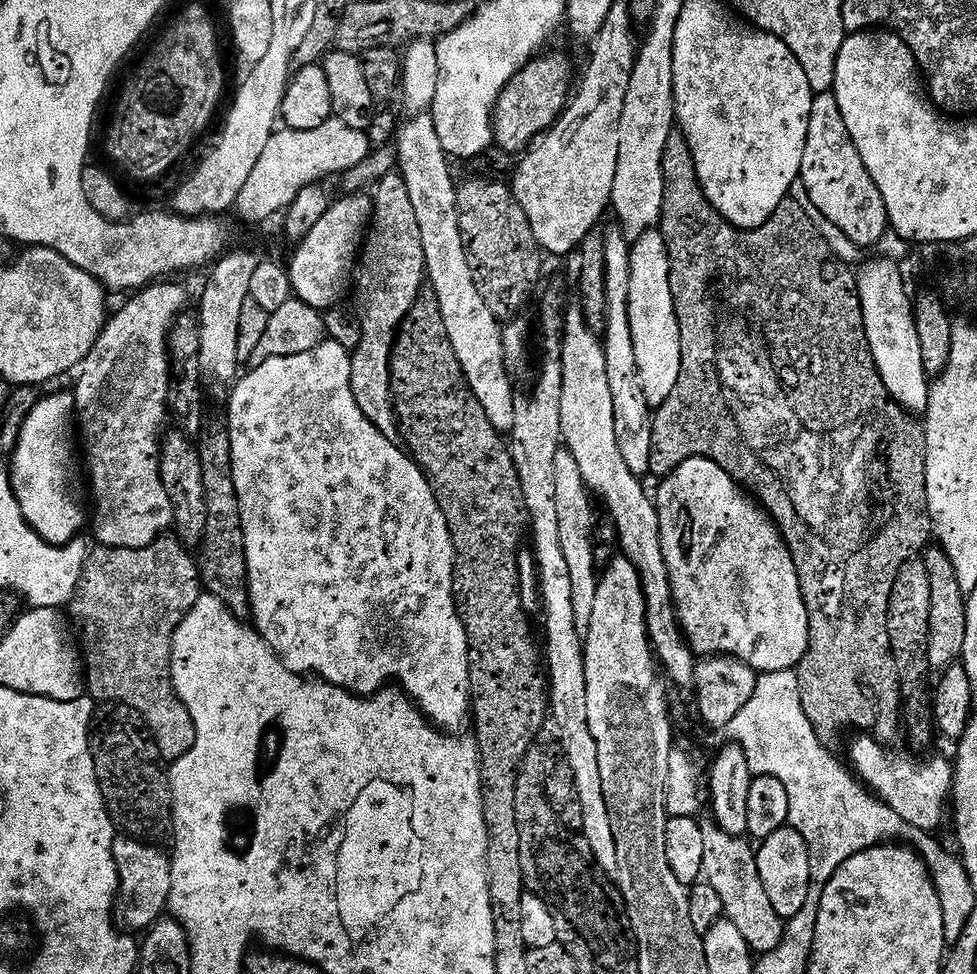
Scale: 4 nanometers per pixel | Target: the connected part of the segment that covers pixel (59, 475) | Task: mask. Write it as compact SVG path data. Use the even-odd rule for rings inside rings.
M71 391L56 392L53 396L37 399L34 410L30 410L30 418L20 431L16 450L10 457L10 479L12 489L18 498L18 506L26 518L26 522L48 544L69 544L81 535L80 527L85 527L86 512L80 501L80 492L76 488L68 488L68 479L72 476L72 444L68 441L68 427L74 424L74 396Z

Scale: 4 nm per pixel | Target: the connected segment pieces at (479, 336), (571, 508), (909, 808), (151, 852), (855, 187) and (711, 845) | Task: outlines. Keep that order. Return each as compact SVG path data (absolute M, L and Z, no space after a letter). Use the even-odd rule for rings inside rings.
M416 114L409 124L401 123L398 135L394 140L394 151L398 161L398 171L403 176L410 190L410 202L414 202L414 215L418 218L418 230L422 230L422 250L424 251L424 270L427 283L435 290L438 306L442 310L442 318L446 326L446 334L450 338L450 346L454 346L454 354L464 371L464 379L472 393L478 398L482 410L486 410L486 418L501 434L511 433L514 426L514 414L518 397L512 393L512 382L508 378L510 370L504 365L504 351L500 341L501 321L490 314L490 306L482 302L482 294L478 294L478 286L474 286L474 274L470 274L470 262L466 262L466 254L462 246L462 232L458 230L458 206L456 205L457 181L452 181L452 172L448 169L449 157L442 150L442 141L438 139L438 130L434 130L431 115Z
M562 448L554 458L554 503L558 506L558 538L562 540L562 555L566 558L566 567L570 570L570 587L574 590L574 618L576 619L576 625L580 630L587 630L590 626L590 614L594 610L594 594L596 593L596 581L598 579L598 568L596 572L596 552L592 549L592 527L596 524L596 516L592 513L594 497L585 486L584 479L582 478L582 472L578 467L578 462L575 461L574 456L565 448Z
M860 734L855 738L857 740L848 752L855 775L882 803L890 806L890 810L894 810L894 814L898 814L902 822L918 826L918 830L923 832L935 833L936 827L944 820L944 811L949 811L950 808L953 761L944 756L919 760L918 757L907 756L904 752L888 752L892 750L870 735Z
M118 838L112 844L112 849L114 866L120 879L120 890L114 905L115 915L121 925L125 924L125 929L147 930L165 915L168 906L172 889L172 861L169 853L163 852L155 843L131 838Z
M821 92L812 101L800 179L806 184L814 207L863 250L876 246L889 231L886 202L882 202L882 194L854 146L850 130L842 122L842 110L838 110L838 102L831 92Z
M715 822L701 823L702 830L702 876L707 884L722 898L723 915L746 938L753 953L763 954L774 950L782 942L785 921L774 914L770 898L766 895L764 873L758 852L744 838L733 838L724 833Z

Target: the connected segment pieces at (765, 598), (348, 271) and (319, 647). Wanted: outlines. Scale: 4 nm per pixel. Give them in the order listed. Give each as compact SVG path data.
M701 456L690 458L682 462L670 475L659 481L660 489L654 492L656 513L660 516L660 537L662 538L662 558L666 562L666 570L672 587L672 600L676 604L676 617L680 619L680 627L684 629L684 638L689 648L697 657L706 656L732 656L744 664L749 664L758 674L777 672L778 670L793 670L802 662L808 649L810 626L808 625L808 611L806 602L802 598L798 570L794 566L794 558L786 546L784 537L776 521L760 507L759 503L745 489L741 488L735 480L714 462Z
M368 194L348 195L352 196L337 199L326 214L322 214L306 238L295 245L296 253L286 264L295 299L311 308L327 310L337 307L354 284L358 257L372 218L372 197Z
M325 339L306 354L290 354L286 358L270 358L262 366L245 371L235 381L236 389L228 400L228 424L226 431L232 451L232 477L238 494L240 521L244 535L244 553L248 567L248 602L254 627L263 640L273 648L280 661L291 672L311 674L353 692L356 696L372 696L385 686L395 682L412 699L435 727L452 734L470 720L470 662L466 630L456 613L456 599L452 583L456 551L446 526L446 518L438 506L436 496L420 465L397 441L386 438L358 410L354 390L350 382L351 355L338 346L338 342Z

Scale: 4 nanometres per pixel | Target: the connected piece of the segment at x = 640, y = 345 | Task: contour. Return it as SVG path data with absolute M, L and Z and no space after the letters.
M658 230L642 234L631 241L630 247L630 334L634 334L634 355L638 358L638 374L642 374L642 390L646 393L648 407L655 410L664 405L666 398L670 398L674 386L678 386L678 374L682 374L680 331L674 310L674 294L670 294L670 258L666 242Z

